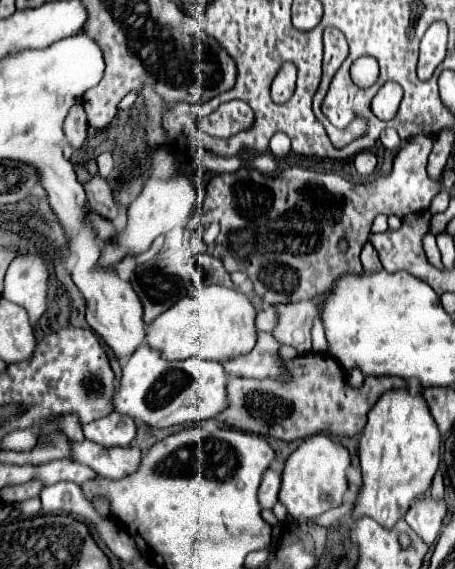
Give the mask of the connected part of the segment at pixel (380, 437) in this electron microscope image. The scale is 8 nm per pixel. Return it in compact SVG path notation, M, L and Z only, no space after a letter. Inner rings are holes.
M409 389L383 393L369 413L369 421L359 443L363 485L355 497L351 519L357 521L359 517L369 515L385 529L393 529L395 523L405 517L415 499L431 487L433 475L439 467L439 447L439 429L431 421L431 413L427 413L425 401L419 393L413 395Z

